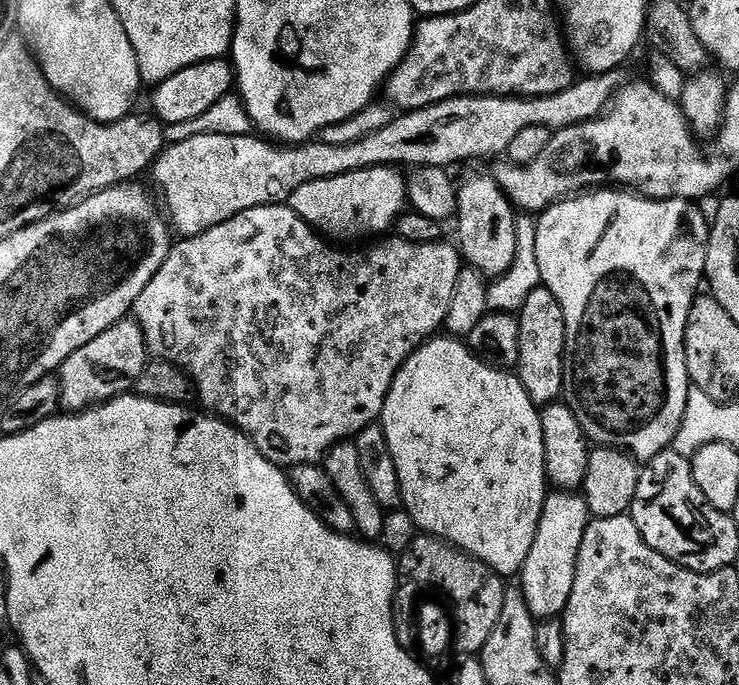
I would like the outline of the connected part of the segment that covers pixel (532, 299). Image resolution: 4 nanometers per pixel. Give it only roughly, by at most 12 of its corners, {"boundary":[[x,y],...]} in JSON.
{"boundary":[[543,286],[518,313],[515,371],[538,406],[564,394],[566,318]]}

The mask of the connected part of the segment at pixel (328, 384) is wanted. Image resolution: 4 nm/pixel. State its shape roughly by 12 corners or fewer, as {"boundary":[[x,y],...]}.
{"boundary":[[287,203],[173,243],[134,319],[285,470],[377,423],[455,243]]}

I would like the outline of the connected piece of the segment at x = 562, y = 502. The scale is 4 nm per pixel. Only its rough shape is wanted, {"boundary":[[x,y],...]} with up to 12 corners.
{"boundary":[[579,491],[545,496],[518,576],[533,616],[570,602],[589,519]]}

